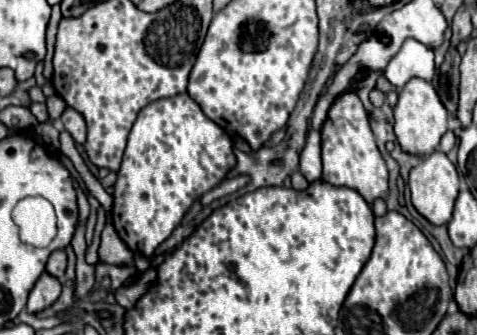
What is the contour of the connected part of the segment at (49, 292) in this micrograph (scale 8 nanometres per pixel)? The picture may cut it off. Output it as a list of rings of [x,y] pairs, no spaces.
[[[43,272],[39,276],[39,282],[35,282],[29,300],[27,300],[27,312],[29,314],[37,314],[45,308],[49,308],[61,294],[61,282],[57,278],[53,278],[51,274]]]

